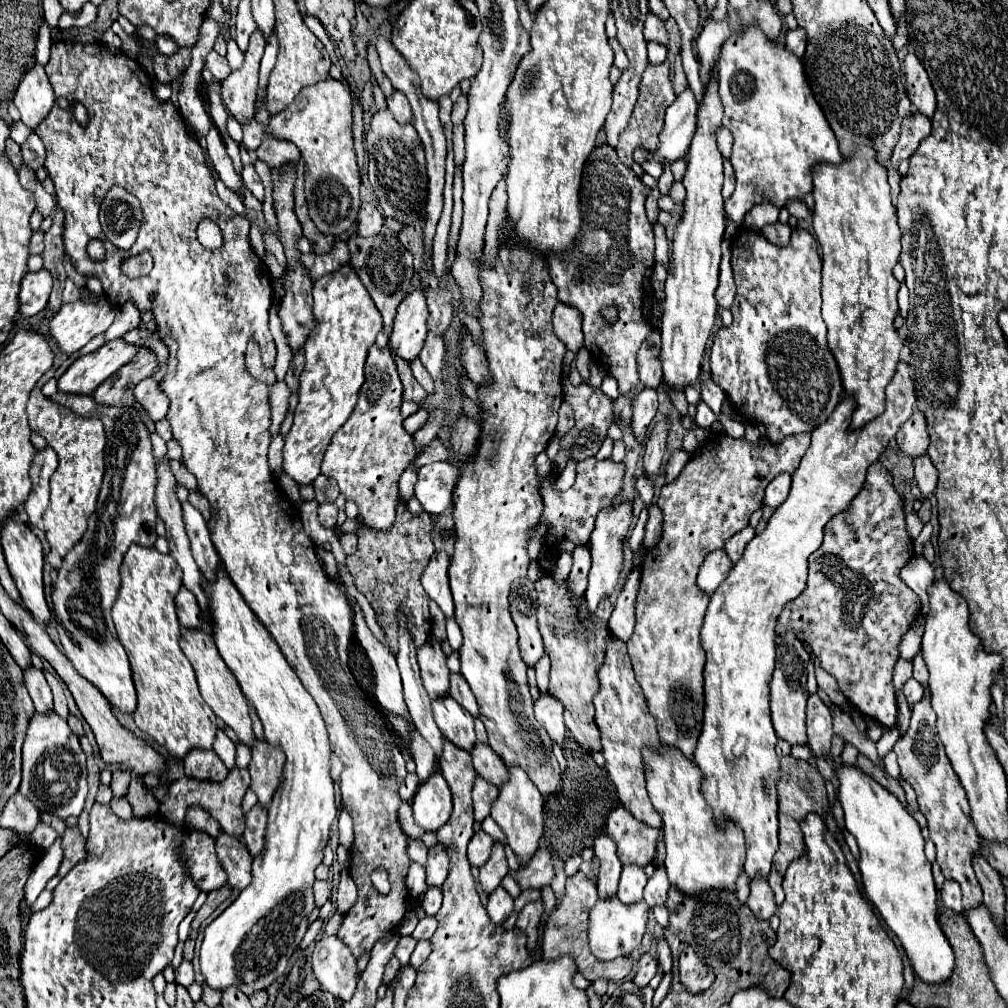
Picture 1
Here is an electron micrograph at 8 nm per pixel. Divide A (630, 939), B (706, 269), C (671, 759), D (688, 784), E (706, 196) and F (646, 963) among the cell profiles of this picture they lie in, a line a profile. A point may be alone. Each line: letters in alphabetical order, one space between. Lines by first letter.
A
B E
C D
F

